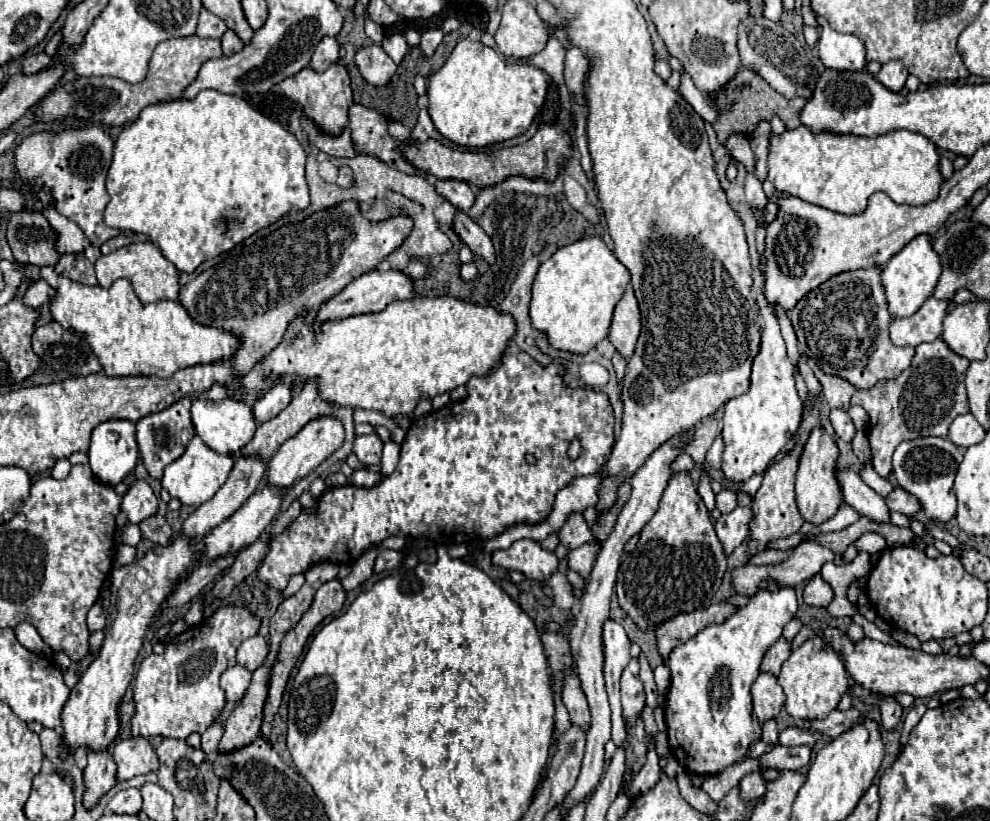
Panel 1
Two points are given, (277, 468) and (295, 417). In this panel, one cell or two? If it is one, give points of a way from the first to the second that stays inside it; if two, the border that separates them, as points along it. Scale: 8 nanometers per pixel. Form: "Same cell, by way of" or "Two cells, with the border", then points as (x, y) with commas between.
Two cells, with the border (268, 461), (270, 461), (270, 458), (274, 456), (278, 448), (288, 438), (298, 434), (310, 420), (321, 418), (322, 416), (335, 415)

